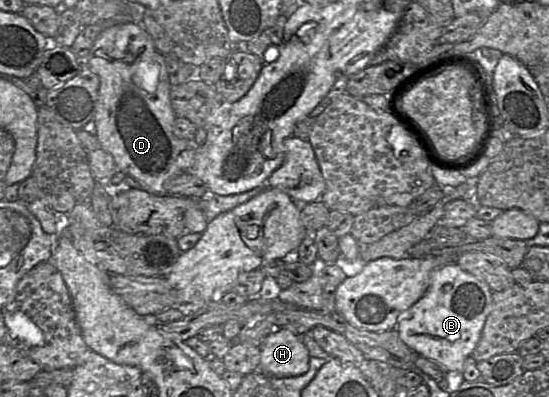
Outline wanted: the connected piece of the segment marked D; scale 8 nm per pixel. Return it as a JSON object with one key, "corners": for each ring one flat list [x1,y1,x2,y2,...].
{"corners":[[130,21,111,26,99,34,87,57,87,66,99,77,100,81,93,117,96,126,96,138,100,148,113,157,117,168,125,173,126,176,131,176,138,182,140,189,154,195,169,195,165,192,165,183,179,174,187,172,187,170,193,166,193,159,198,146,194,140,181,139,174,134,173,125,176,115,174,114,170,103,169,95,171,85,169,83,163,55,156,49,151,37,143,26,138,22]]}

